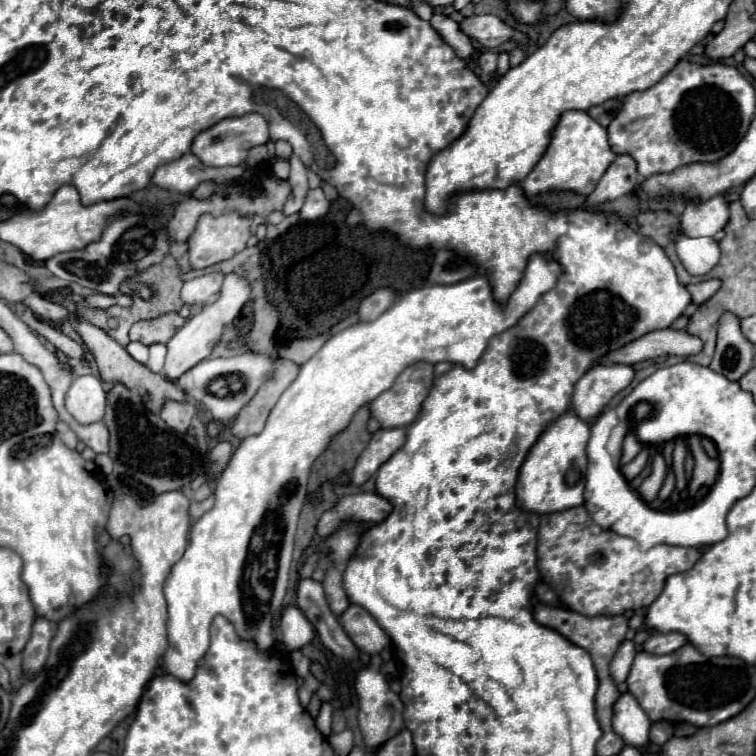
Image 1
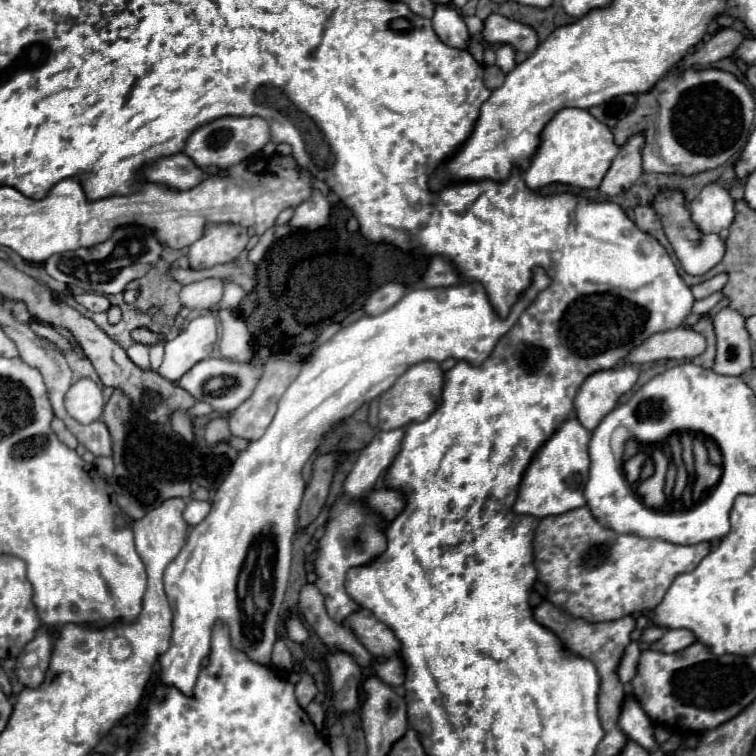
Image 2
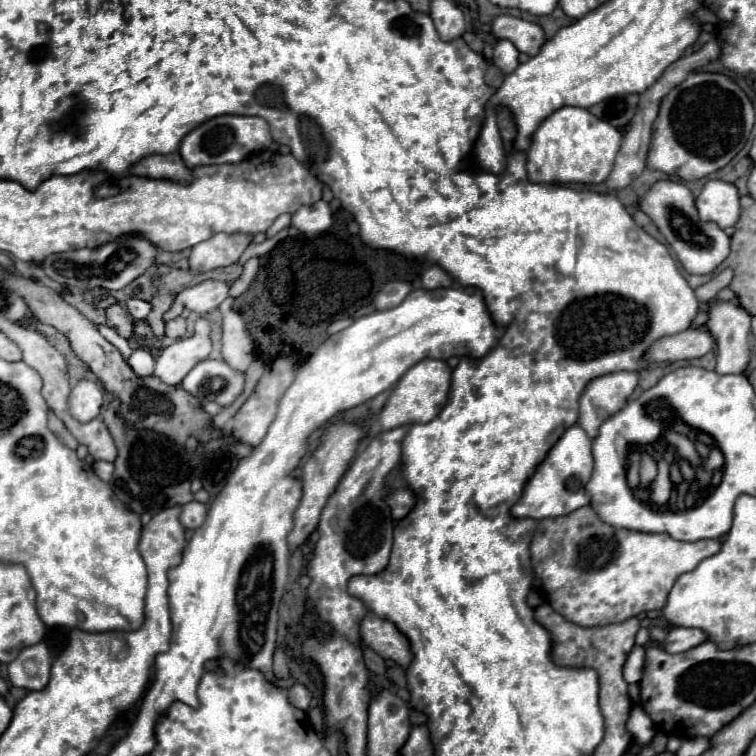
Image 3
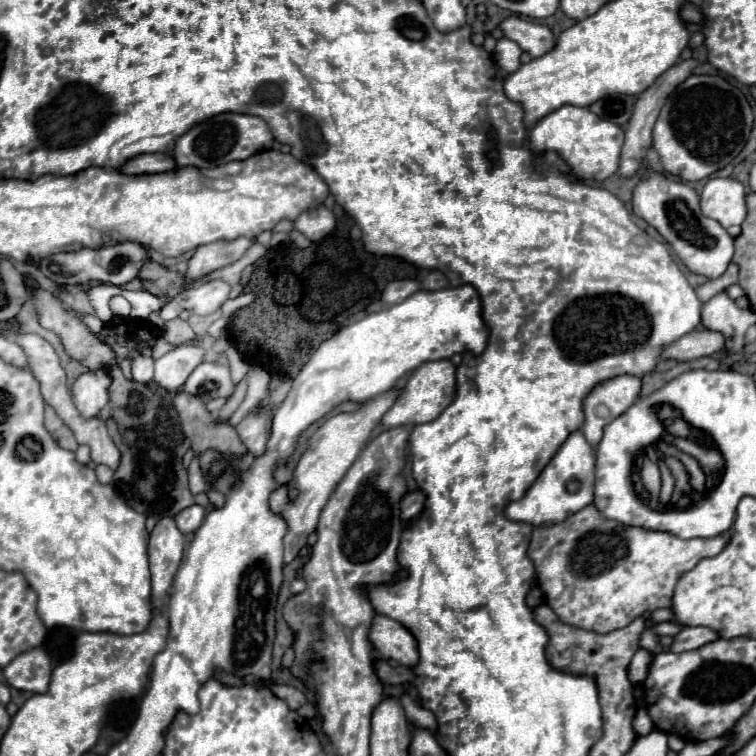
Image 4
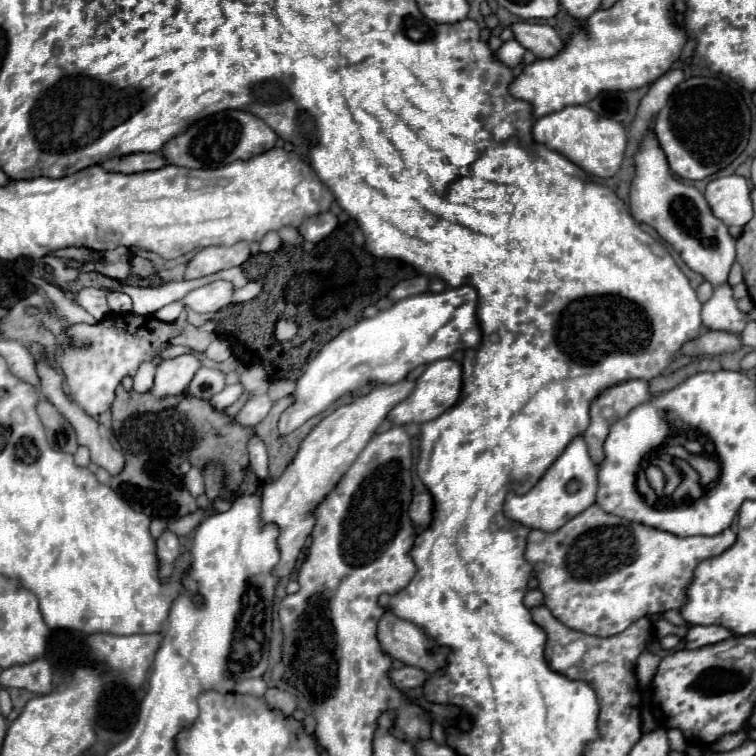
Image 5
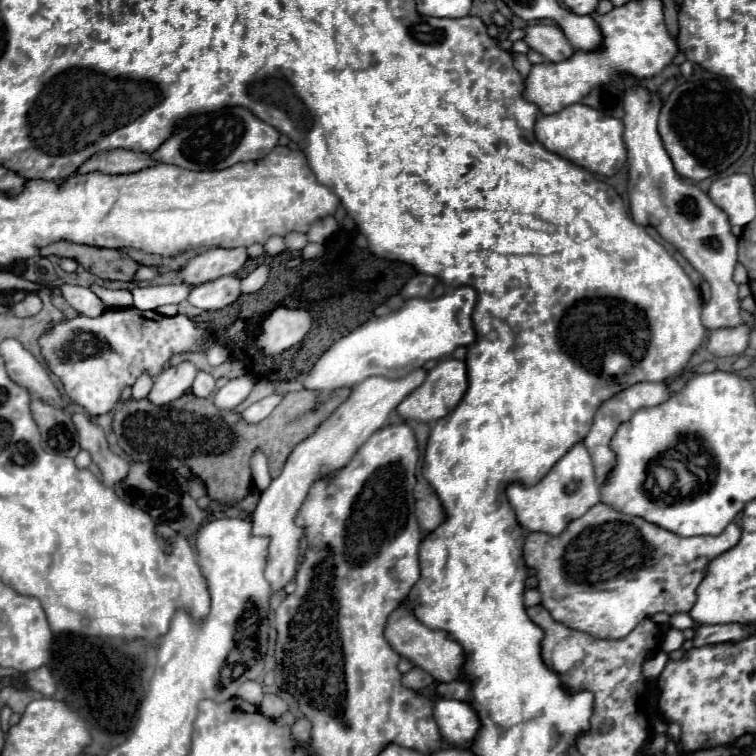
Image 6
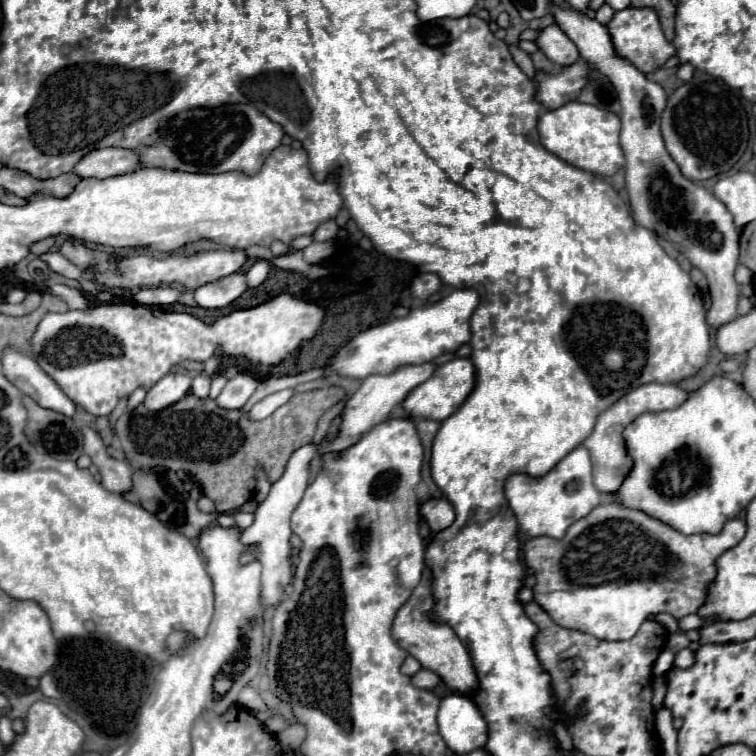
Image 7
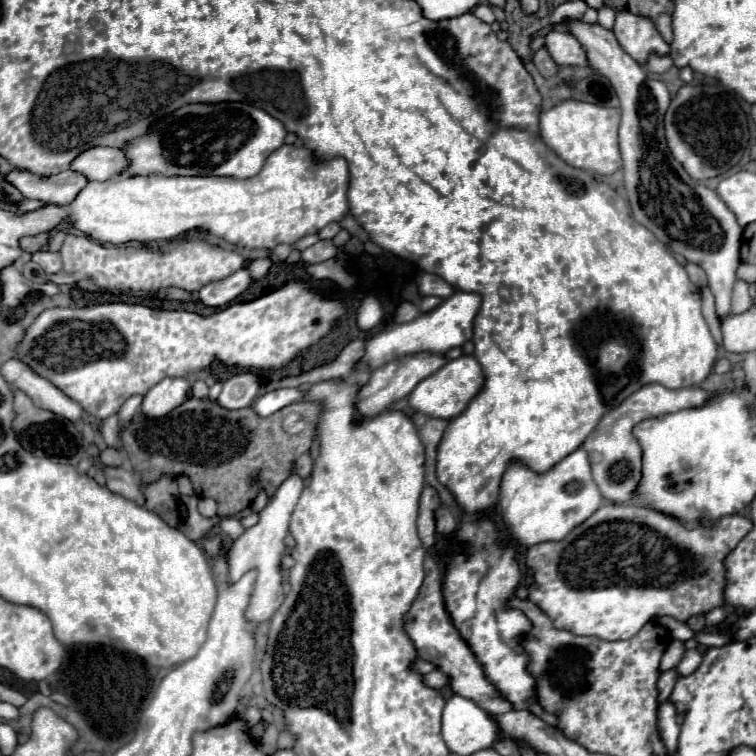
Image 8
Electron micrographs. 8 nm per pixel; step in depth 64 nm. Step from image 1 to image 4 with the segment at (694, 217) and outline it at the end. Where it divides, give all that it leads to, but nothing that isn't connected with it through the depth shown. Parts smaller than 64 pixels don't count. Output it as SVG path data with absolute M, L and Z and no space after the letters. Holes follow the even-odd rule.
M710 178L700 194L702 214L718 220L724 228L738 226L746 218L746 192L738 180Z

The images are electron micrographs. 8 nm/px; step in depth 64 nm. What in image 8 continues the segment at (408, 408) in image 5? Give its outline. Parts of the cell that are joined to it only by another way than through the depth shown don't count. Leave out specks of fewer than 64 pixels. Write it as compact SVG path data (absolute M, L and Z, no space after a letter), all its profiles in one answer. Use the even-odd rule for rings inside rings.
M460 356L456 360L450 360L446 362L436 374L432 374L430 378L422 380L410 394L408 398L408 406L416 412L422 412L426 416L432 416L432 418L444 418L444 420L450 420L454 416L458 416L466 406L468 402L480 392L484 384L484 374L482 374L482 368L480 364L476 362L474 356Z

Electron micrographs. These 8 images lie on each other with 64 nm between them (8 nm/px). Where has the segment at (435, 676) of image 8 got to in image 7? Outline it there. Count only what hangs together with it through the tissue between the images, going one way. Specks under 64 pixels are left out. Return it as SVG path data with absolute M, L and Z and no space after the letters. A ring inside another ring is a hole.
M418 670L414 676L412 676L412 684L416 686L416 688L426 688L426 690L430 690L430 688L434 688L436 684L440 682L440 676L436 676L434 672L430 672L430 670Z

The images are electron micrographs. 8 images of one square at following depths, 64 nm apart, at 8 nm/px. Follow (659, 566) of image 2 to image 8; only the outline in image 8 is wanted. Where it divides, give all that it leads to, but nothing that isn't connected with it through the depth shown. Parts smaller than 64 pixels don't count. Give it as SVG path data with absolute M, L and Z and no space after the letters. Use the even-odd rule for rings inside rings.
M608 502L604 506L600 506L588 520L584 520L582 524L578 524L564 540L560 542L542 542L542 544L534 544L528 548L528 566L534 570L534 584L530 586L530 600L550 616L550 620L554 622L556 628L560 630L568 630L574 634L584 634L584 636L596 636L602 640L628 640L632 638L648 620L652 620L654 616L672 616L680 622L686 622L690 616L696 614L706 614L712 608L718 608L724 604L724 558L736 548L736 544L752 530L752 522L740 514L732 514L732 516L724 516L720 522L716 522L712 528L706 526L698 526L694 530L686 530L678 520L664 516L652 508L634 504L634 502L626 502L626 504L618 504L618 502Z

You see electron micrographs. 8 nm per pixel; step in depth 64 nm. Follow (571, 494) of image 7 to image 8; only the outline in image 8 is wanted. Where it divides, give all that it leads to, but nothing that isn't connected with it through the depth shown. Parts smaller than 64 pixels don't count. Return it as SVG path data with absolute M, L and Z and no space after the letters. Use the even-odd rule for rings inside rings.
M578 448L544 474L538 474L520 462L510 464L502 478L498 512L502 512L502 522L506 524L510 538L528 548L546 540L562 540L572 528L596 512L600 504L602 496L592 480L586 450Z

